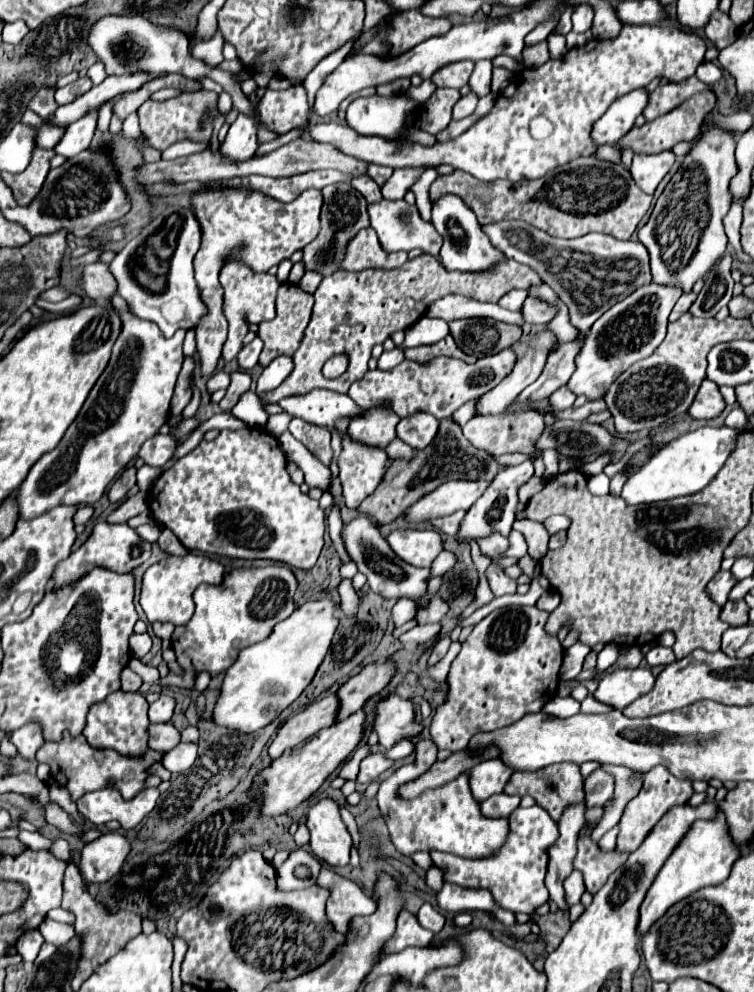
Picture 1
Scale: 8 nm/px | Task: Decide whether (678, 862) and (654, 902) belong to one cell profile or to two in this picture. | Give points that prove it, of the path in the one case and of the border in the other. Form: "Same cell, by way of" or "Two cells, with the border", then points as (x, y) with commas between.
Same cell, by way of (672, 884)

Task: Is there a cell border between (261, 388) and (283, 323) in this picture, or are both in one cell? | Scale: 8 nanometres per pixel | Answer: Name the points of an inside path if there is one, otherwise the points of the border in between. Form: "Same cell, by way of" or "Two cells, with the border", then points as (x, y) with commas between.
Two cells, with the border (264, 367), (268, 366), (278, 356), (286, 355), (292, 357)

